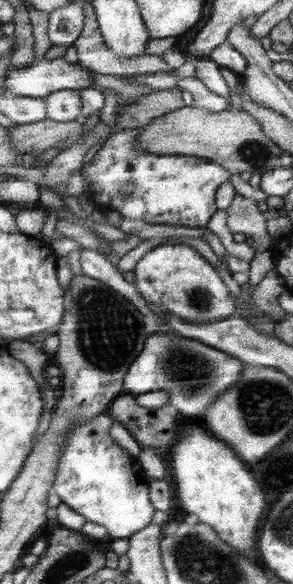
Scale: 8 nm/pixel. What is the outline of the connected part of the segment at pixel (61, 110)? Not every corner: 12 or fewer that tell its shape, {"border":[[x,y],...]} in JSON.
{"border":[[59,90],[46,98],[55,122],[81,119],[82,94]]}

